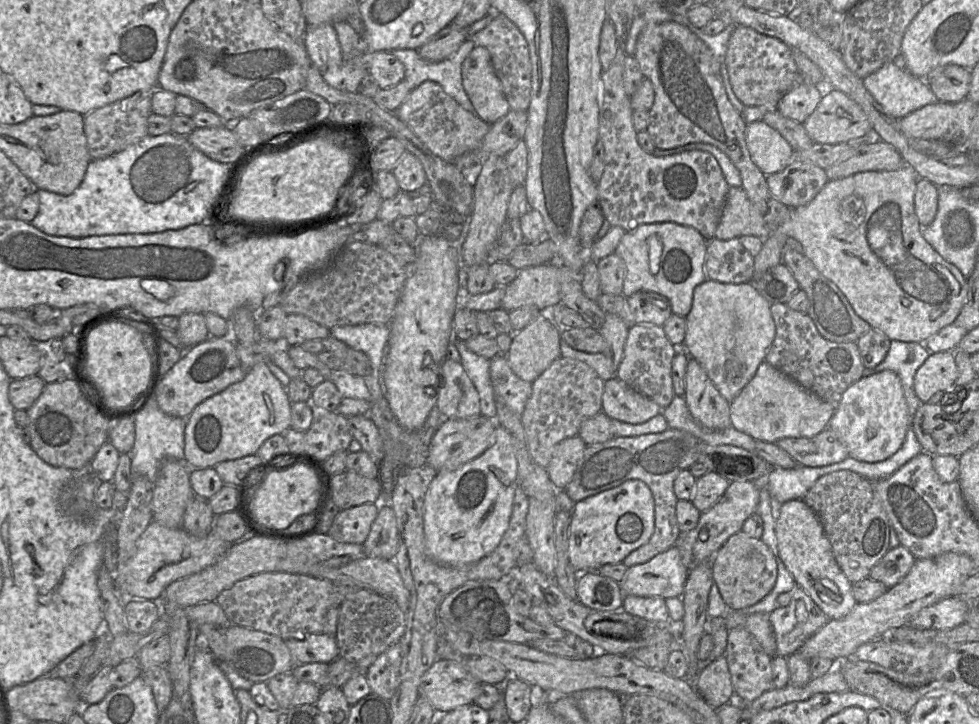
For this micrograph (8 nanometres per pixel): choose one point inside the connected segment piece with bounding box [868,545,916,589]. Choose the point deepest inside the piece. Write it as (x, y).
(897, 562)

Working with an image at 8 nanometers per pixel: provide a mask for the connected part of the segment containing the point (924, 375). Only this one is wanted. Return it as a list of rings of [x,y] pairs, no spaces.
[[[953,351],[932,353],[915,374],[914,392],[921,404],[927,403],[935,393],[951,389],[957,378]]]

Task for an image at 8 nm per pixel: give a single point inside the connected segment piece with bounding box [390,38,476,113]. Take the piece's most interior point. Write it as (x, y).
(447, 73)

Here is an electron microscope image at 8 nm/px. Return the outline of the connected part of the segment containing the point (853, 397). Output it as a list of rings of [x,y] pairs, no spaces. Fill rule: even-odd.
[[[883,370],[850,385],[835,405],[827,428],[846,446],[848,458],[875,463],[892,456],[901,448],[908,429],[908,407],[899,376]]]

